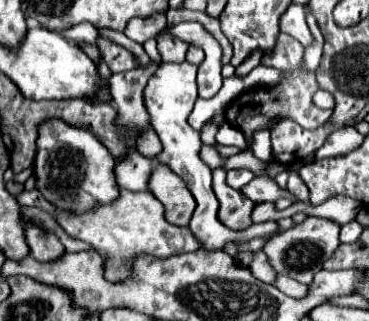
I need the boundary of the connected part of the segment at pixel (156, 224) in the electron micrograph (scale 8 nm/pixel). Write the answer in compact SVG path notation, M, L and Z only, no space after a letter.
M121 189L121 197L117 201L101 205L85 215L57 213L57 221L67 231L67 235L89 243L93 251L101 253L105 279L111 283L125 283L127 279L131 279L133 263L139 255L165 259L177 253L196 251L201 246L189 227L175 227L165 221L165 207L151 193L133 193Z

